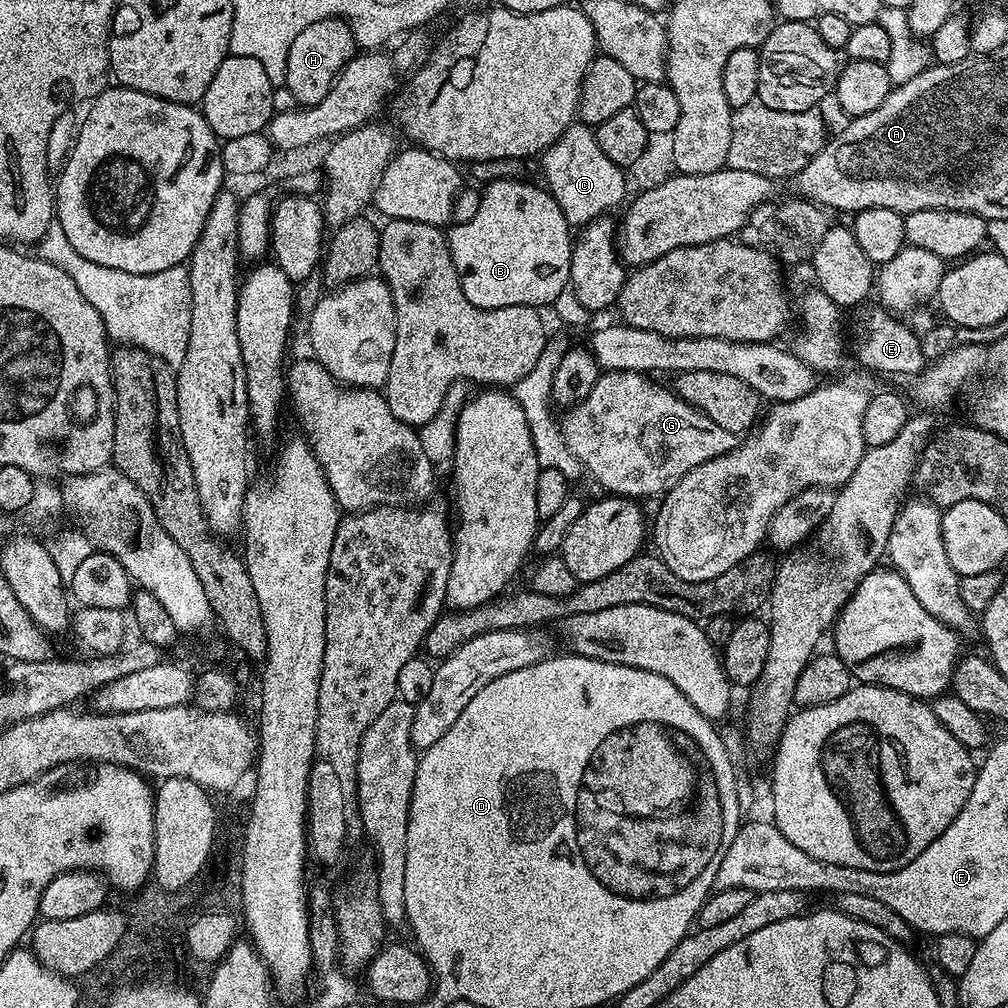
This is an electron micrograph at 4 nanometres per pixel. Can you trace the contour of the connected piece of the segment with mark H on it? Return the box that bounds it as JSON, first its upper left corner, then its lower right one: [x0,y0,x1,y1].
[283,16,358,105]

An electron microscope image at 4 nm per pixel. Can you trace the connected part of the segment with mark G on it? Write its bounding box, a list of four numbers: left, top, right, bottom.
[559,371,738,498]

